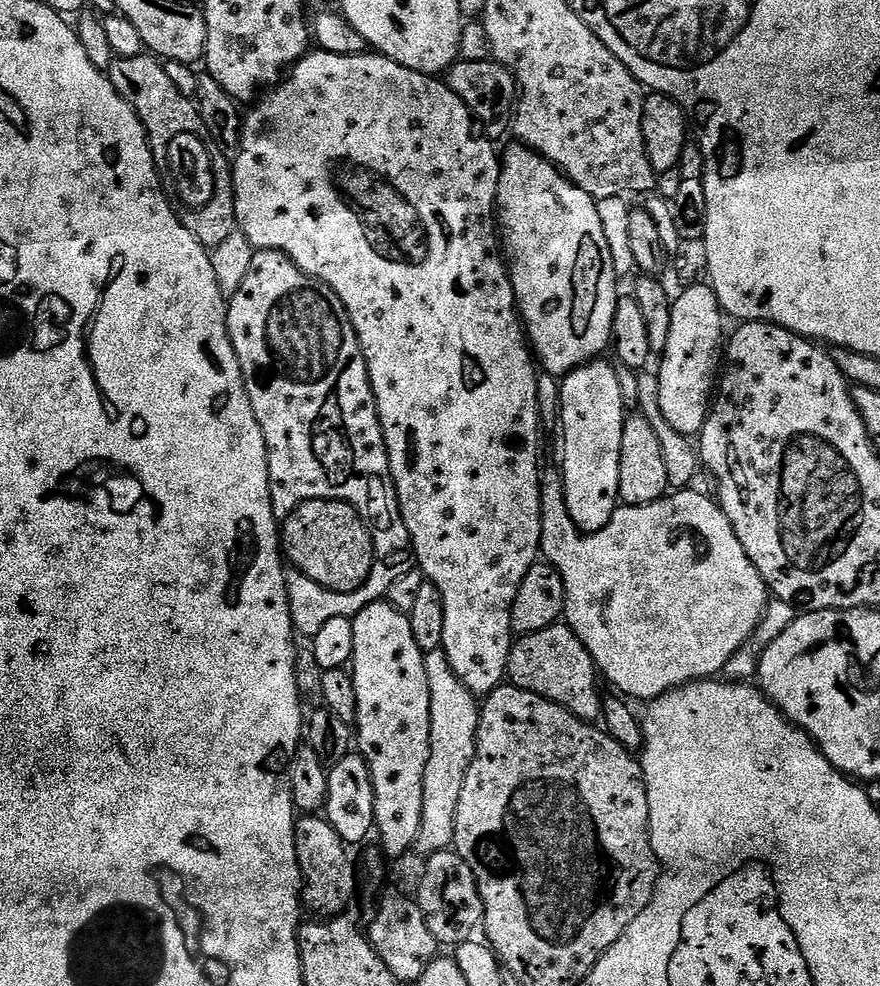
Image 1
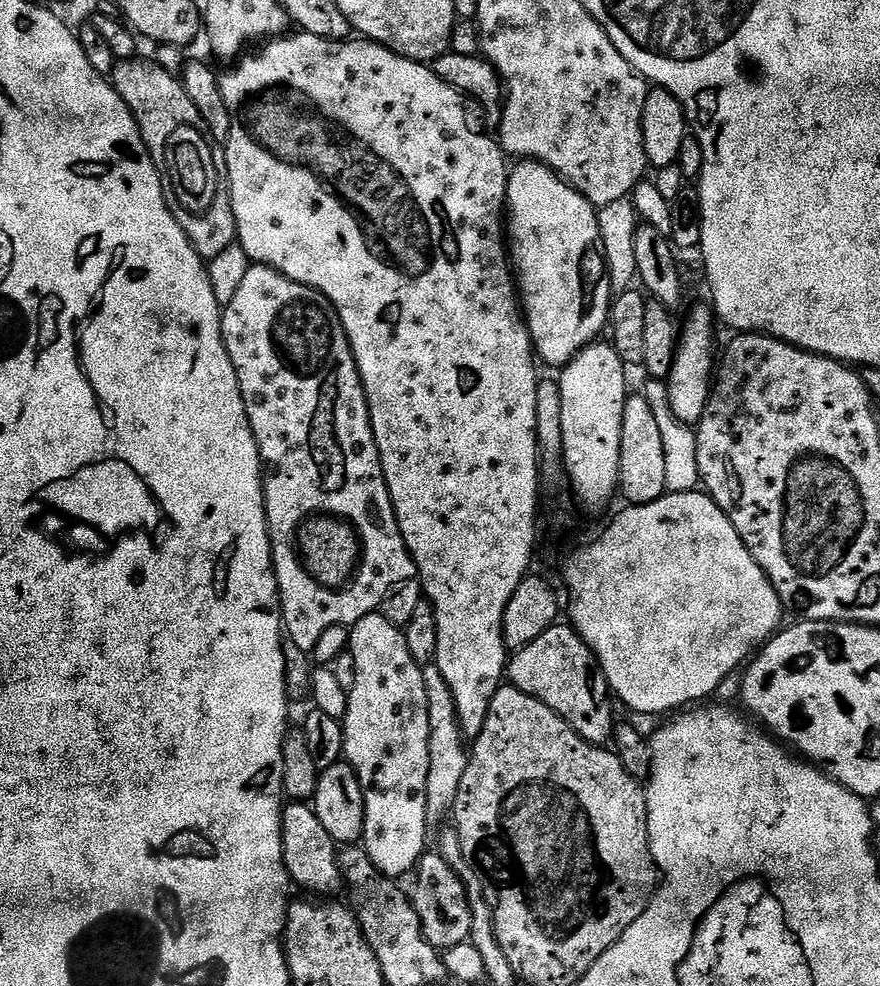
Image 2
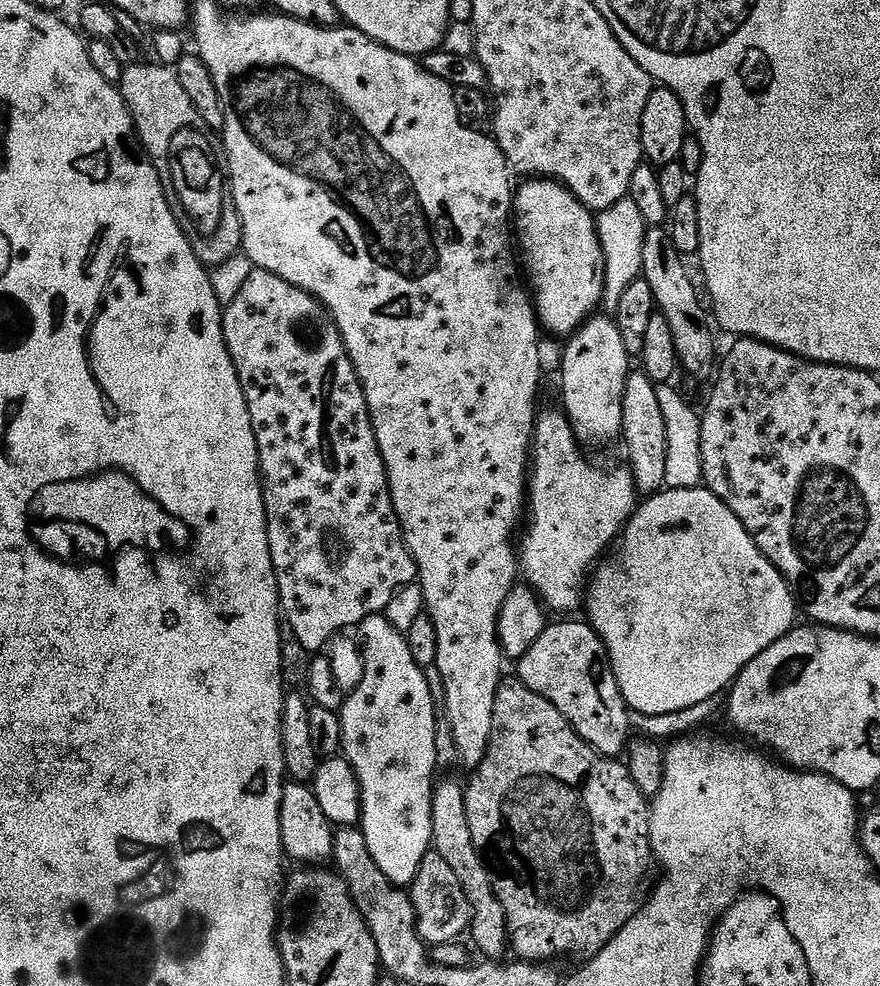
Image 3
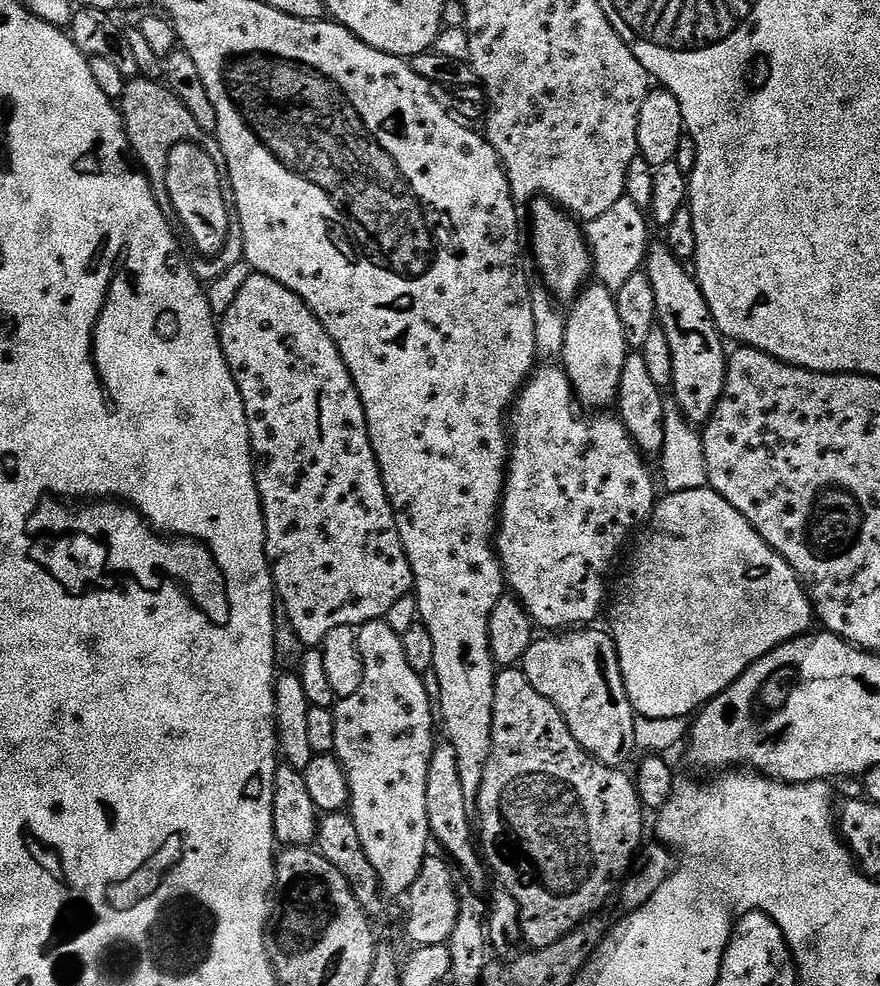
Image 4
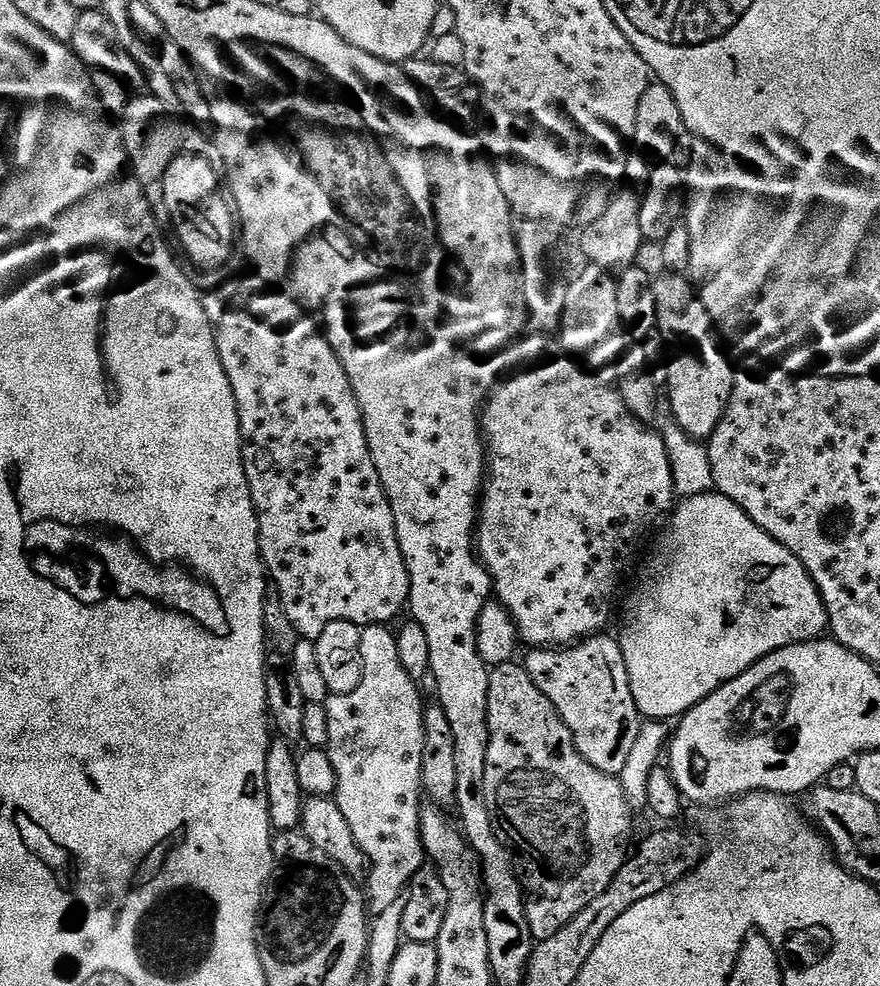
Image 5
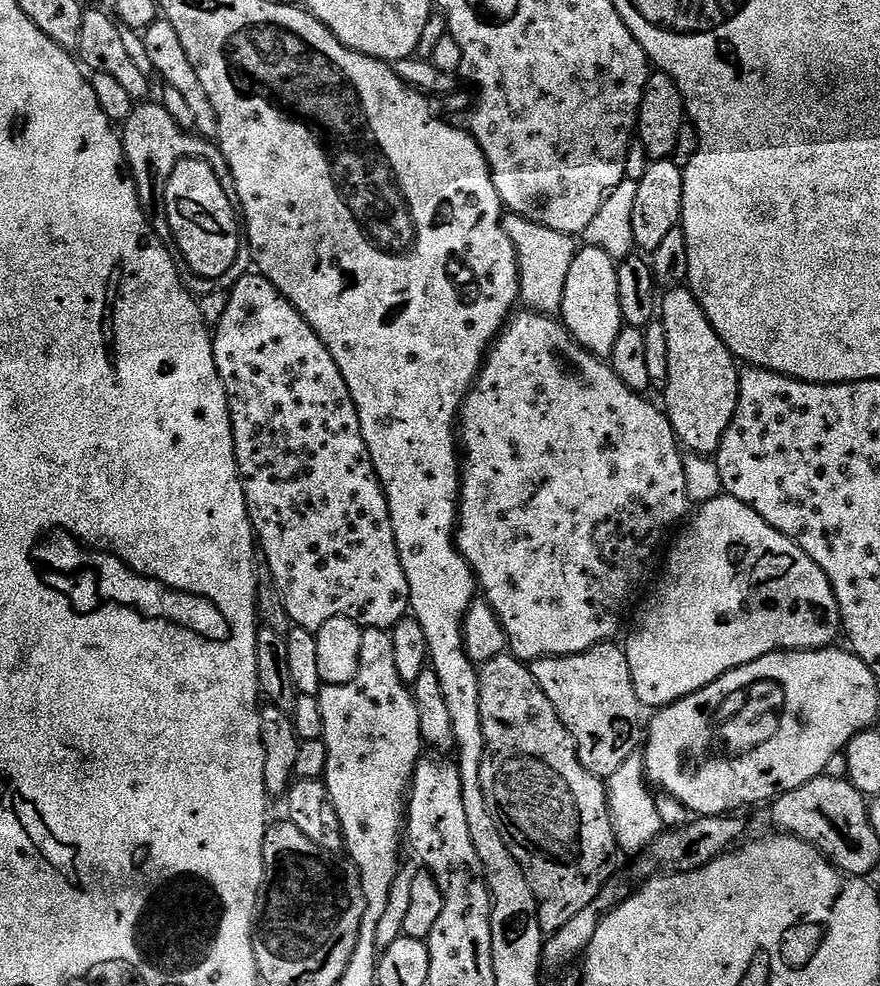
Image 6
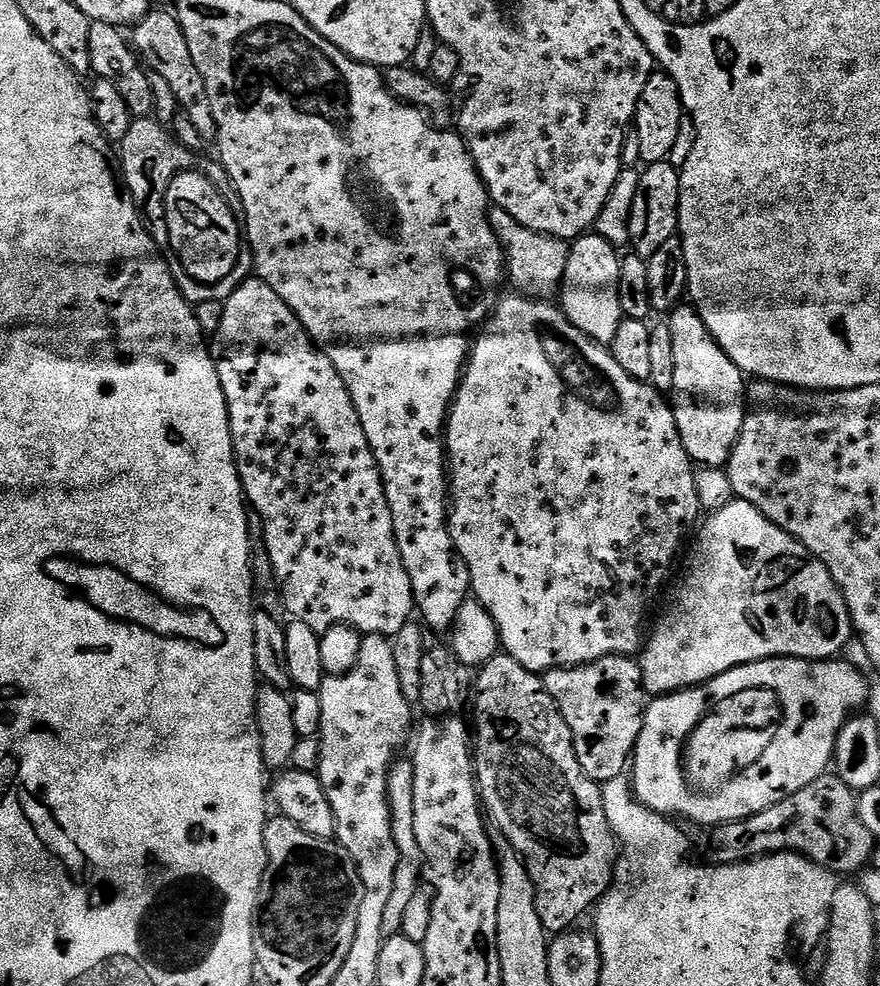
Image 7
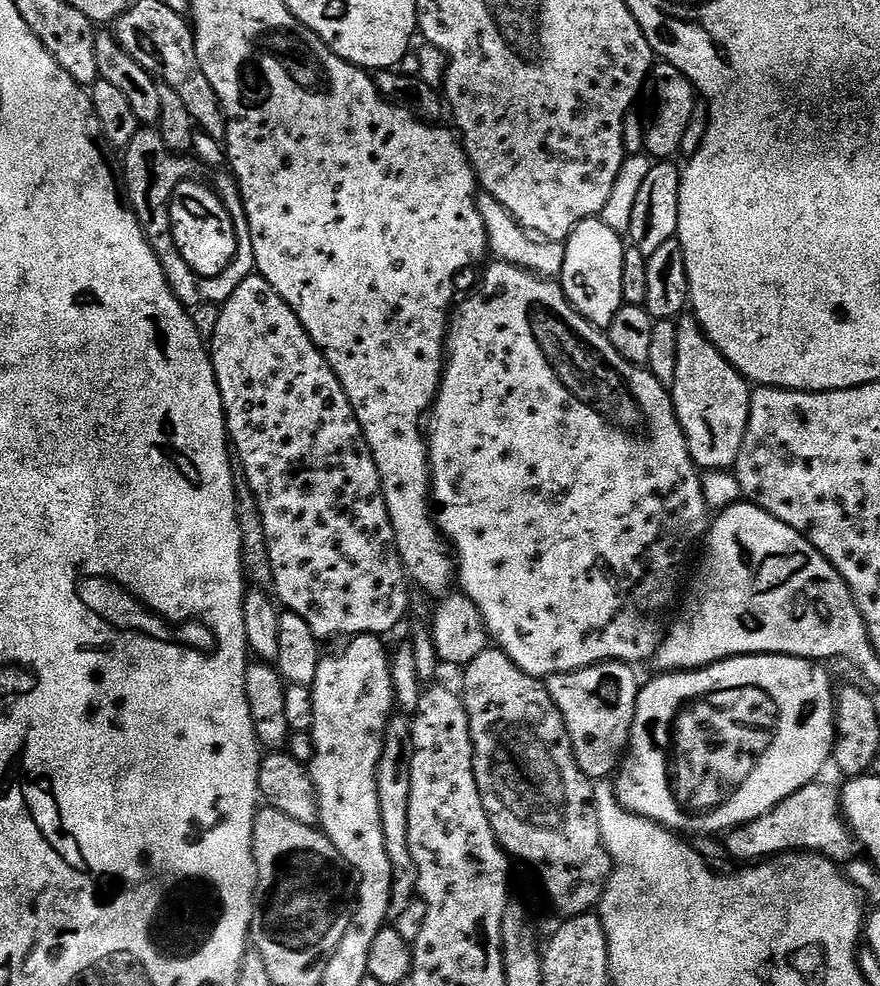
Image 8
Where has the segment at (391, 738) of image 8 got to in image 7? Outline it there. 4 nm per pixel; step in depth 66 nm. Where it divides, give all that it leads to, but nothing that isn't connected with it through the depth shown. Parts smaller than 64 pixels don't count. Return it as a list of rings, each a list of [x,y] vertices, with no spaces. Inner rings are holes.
[[[393,759],[392,768],[386,778],[386,798],[390,810],[390,830],[394,846],[398,850],[398,870],[394,870],[394,886],[382,917],[382,934],[385,938],[399,936],[402,918],[414,894],[422,887],[424,855],[418,846],[418,833],[414,831],[414,766],[411,759]]]

